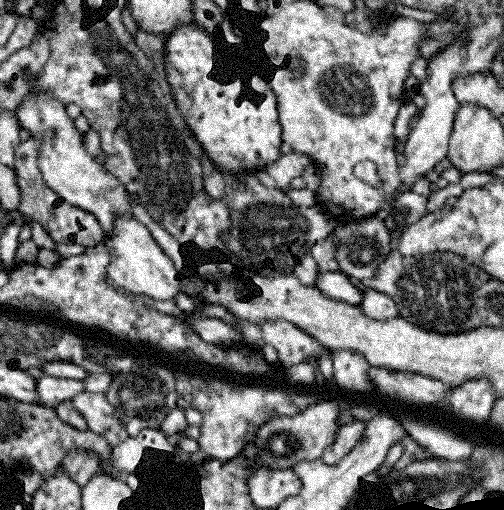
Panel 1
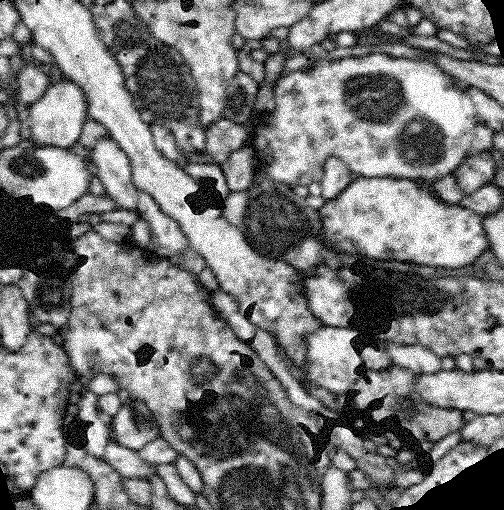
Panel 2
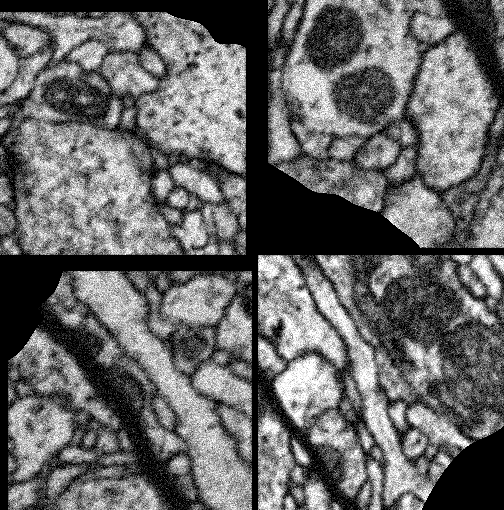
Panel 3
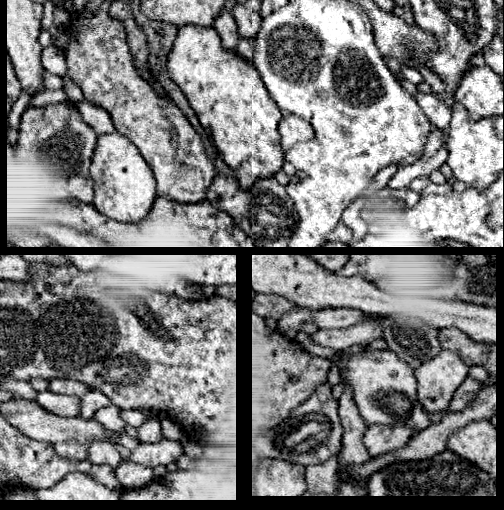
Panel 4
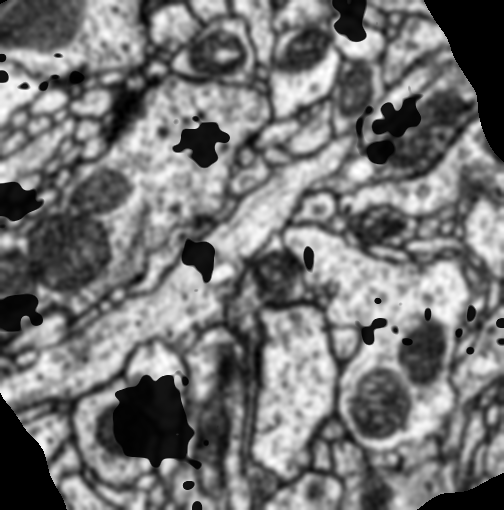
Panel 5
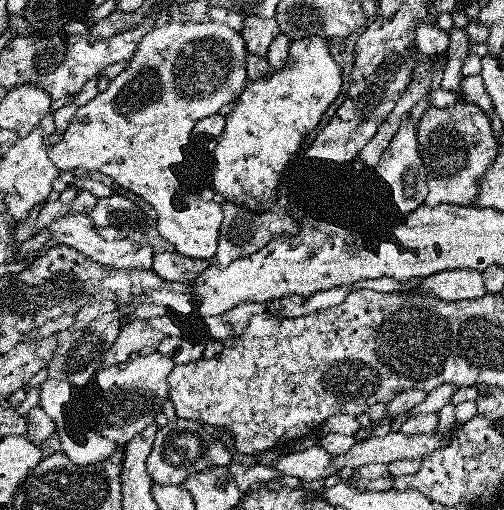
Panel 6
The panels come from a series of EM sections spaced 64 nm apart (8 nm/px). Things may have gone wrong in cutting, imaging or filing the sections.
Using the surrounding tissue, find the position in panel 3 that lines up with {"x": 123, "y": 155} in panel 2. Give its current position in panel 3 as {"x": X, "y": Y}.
{"x": 197, "y": 382}

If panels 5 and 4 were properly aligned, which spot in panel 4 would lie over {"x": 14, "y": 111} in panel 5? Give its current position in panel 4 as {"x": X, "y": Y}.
{"x": 91, "y": 482}

